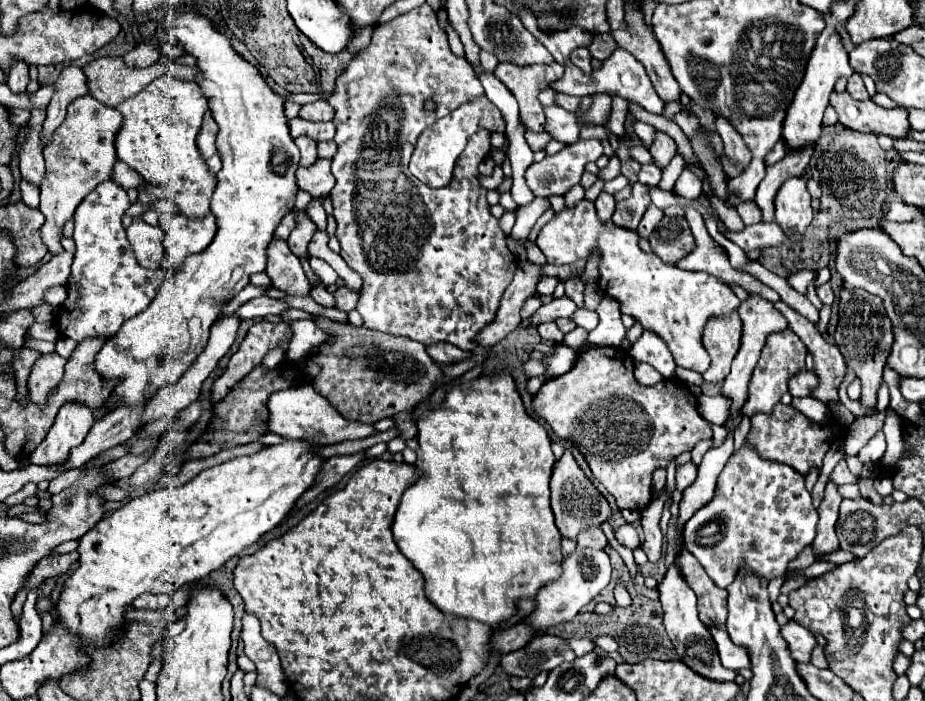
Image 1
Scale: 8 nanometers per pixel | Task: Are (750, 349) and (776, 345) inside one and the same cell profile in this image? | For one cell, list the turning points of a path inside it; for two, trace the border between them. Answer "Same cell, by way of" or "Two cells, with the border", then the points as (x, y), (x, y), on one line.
Two cells, with the border (741, 409), (748, 398), (750, 377), (754, 367), (758, 364), (762, 349), (766, 346), (767, 338), (789, 328)

